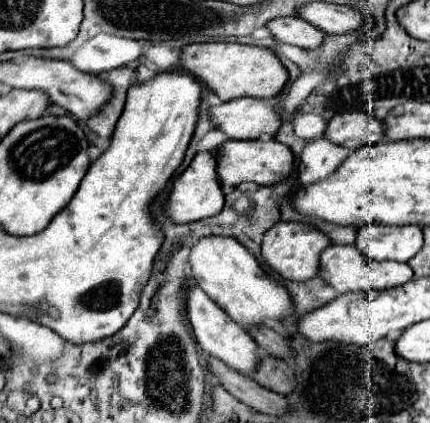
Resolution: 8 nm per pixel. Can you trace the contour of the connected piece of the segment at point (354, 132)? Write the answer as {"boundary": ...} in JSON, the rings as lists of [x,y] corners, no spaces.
{"boundary":[[[343,112],[329,120],[325,138],[345,148],[363,148],[383,140],[383,120],[373,120],[365,112]]]}

